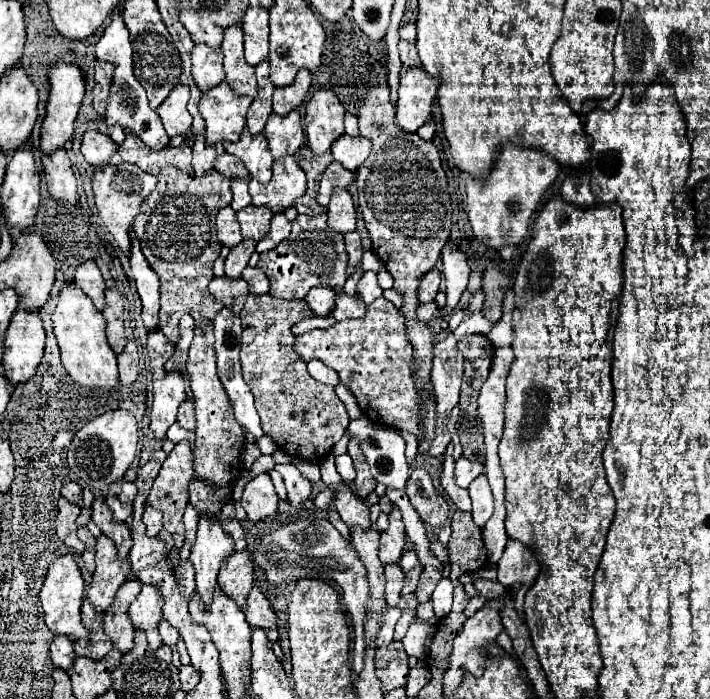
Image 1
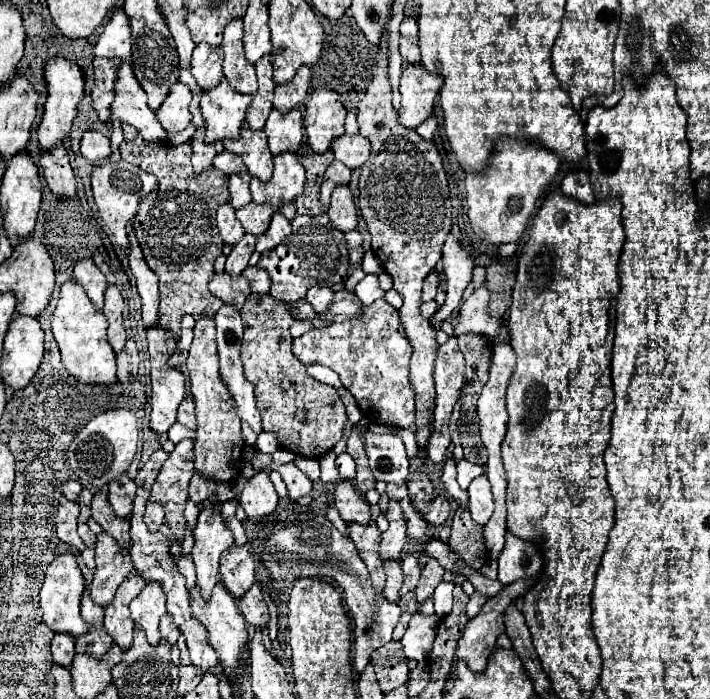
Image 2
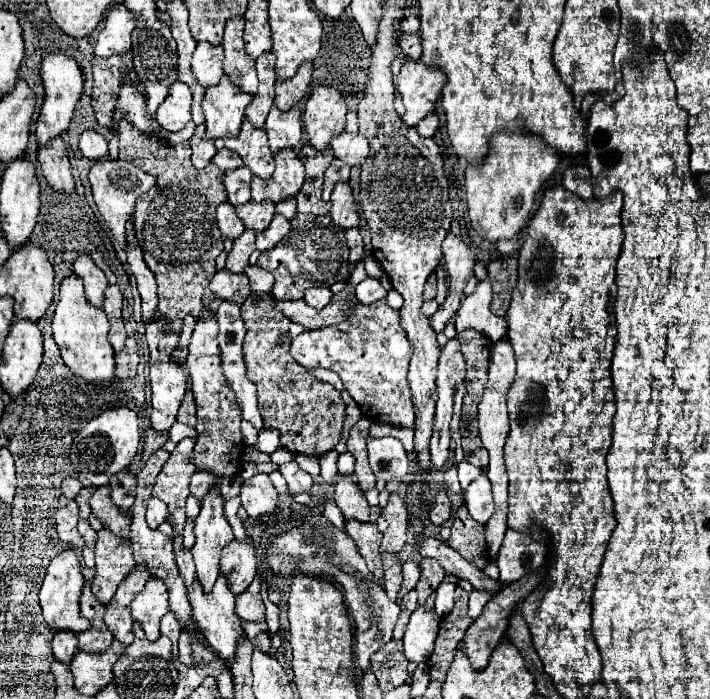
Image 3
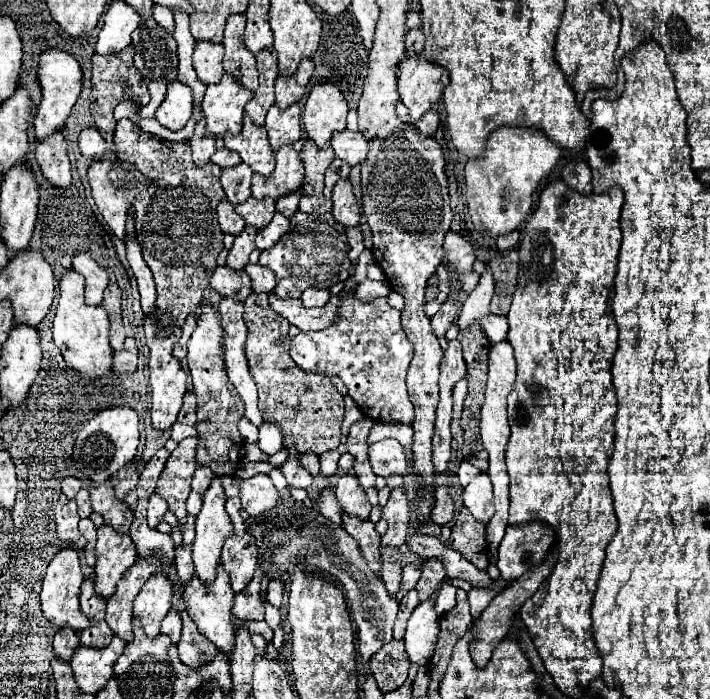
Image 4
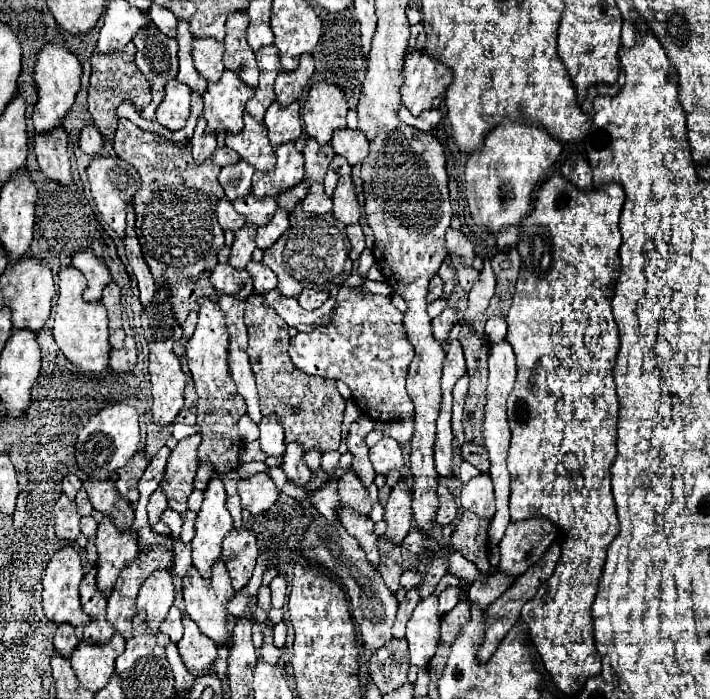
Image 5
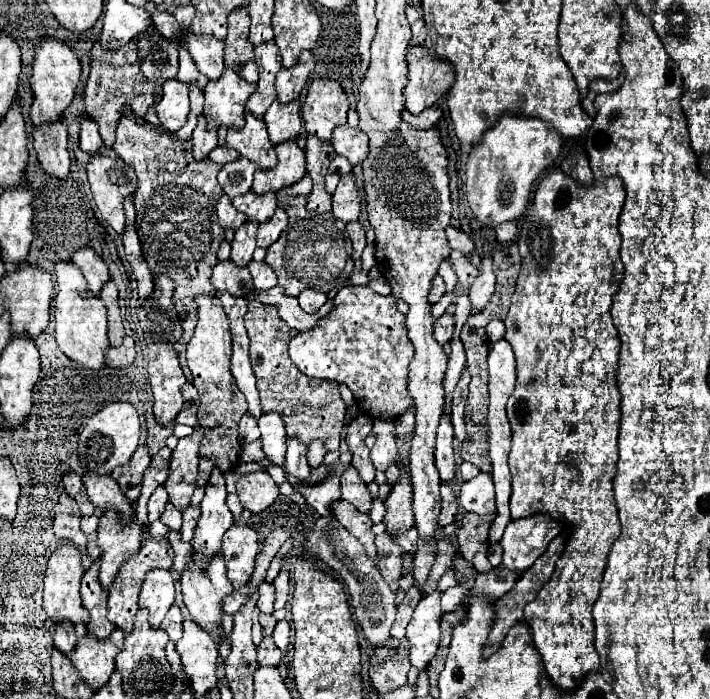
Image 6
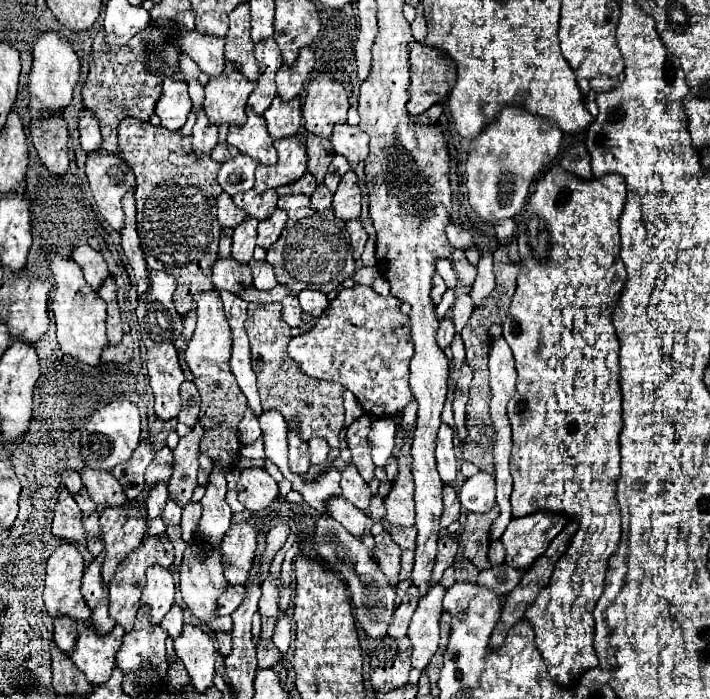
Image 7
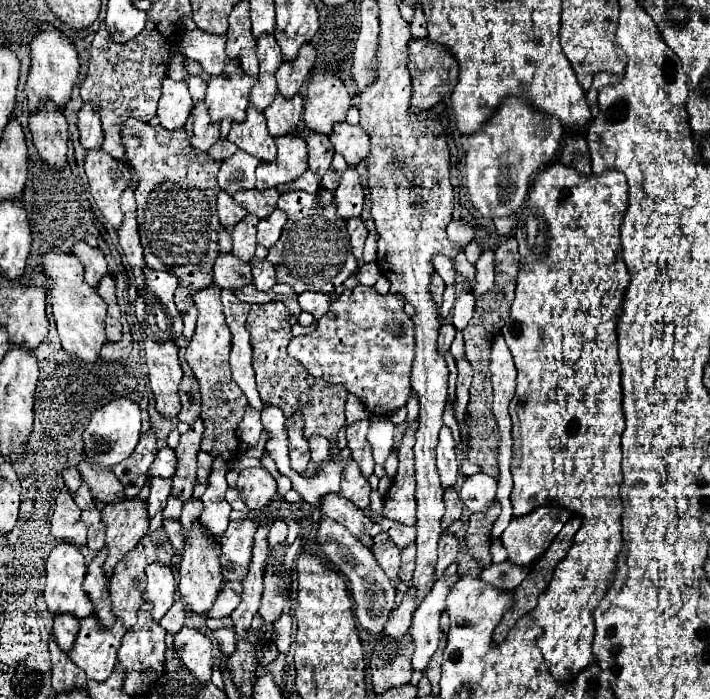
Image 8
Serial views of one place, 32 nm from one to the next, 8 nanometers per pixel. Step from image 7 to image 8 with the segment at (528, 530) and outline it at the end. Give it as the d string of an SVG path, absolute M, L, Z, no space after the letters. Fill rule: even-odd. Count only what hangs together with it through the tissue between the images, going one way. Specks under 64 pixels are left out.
M536 508L528 516L512 518L500 540L508 550L508 560L520 566L532 564L546 552L566 520L572 516L566 508ZM556 516L556 518L554 518Z

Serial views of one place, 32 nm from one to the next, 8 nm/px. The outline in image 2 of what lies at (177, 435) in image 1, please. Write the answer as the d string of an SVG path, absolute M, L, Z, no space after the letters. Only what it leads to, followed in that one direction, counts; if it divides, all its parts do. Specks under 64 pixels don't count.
M180 422L172 424L172 428L168 430L168 438L170 438L172 442L180 442L182 438L194 438L194 436L196 436L196 432L190 430L190 428L186 428L186 426L182 426Z

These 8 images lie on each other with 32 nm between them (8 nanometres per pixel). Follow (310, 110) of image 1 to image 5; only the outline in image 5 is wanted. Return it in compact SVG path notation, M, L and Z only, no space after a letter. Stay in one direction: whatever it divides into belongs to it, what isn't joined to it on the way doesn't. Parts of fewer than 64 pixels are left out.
M314 82L302 108L304 130L308 136L320 140L320 144L326 144L336 128L346 126L346 112L346 96L336 84Z

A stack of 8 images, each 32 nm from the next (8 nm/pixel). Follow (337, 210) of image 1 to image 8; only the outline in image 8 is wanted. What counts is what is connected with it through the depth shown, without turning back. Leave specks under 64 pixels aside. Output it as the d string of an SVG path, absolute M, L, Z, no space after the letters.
M348 168L342 174L340 186L334 192L334 198L336 198L340 218L350 220L354 216L360 216L362 204L364 204L364 188L362 188L362 182L360 182L356 168Z

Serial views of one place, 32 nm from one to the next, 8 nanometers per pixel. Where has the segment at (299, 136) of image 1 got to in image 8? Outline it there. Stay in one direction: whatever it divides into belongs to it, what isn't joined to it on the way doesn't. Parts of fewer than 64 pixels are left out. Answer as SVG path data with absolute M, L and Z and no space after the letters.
M276 94L274 102L264 110L270 134L274 138L278 138L292 130L298 130L302 106L304 106L304 102L302 102L300 94L296 94L292 98L284 98L282 94Z

